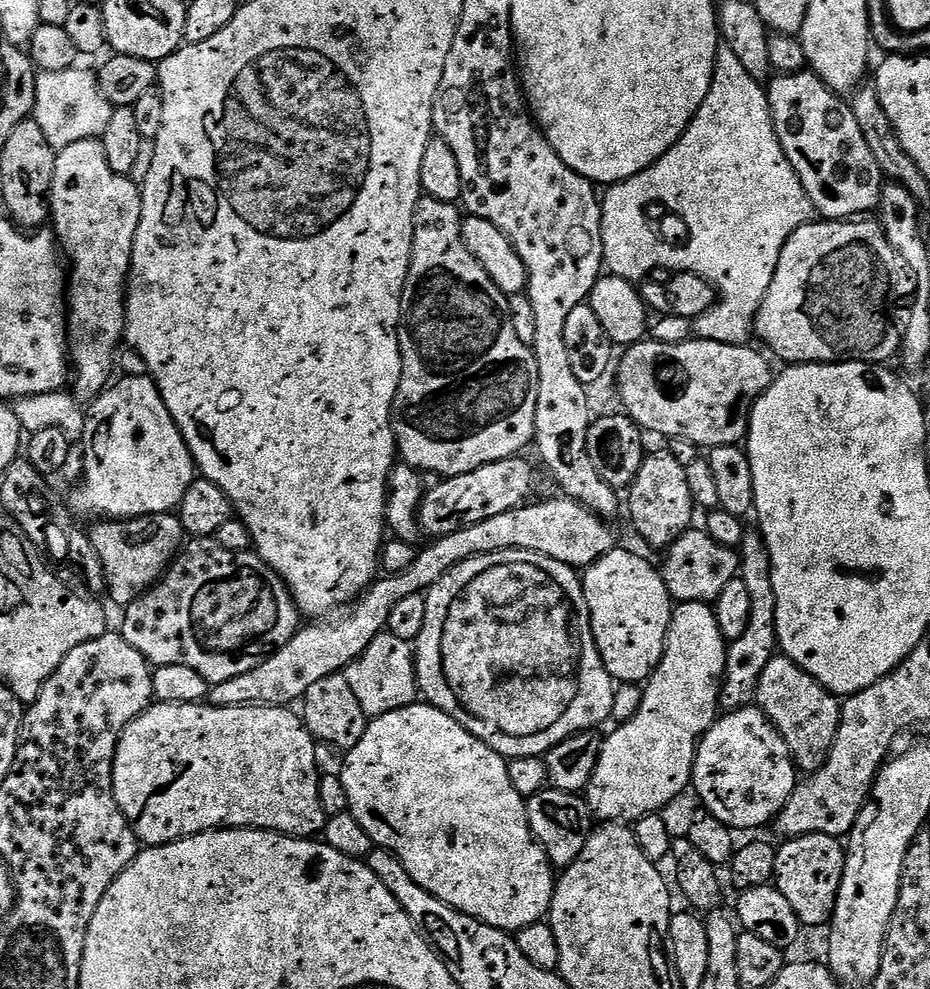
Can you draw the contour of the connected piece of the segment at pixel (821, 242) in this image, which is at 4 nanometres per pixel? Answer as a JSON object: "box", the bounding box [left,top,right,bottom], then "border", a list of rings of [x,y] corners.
{"box":[754,218,902,366],"border":[[[820,218],[803,224],[790,234],[786,246],[782,246],[778,270],[774,270],[774,282],[770,282],[770,290],[766,290],[766,298],[762,298],[762,306],[758,306],[756,311],[754,333],[773,357],[776,355],[778,359],[785,360],[783,363],[788,366],[842,364],[845,360],[883,365],[900,350],[902,328],[899,323],[892,324],[888,307],[892,304],[892,275],[901,268],[899,254],[890,246],[875,219]]]}

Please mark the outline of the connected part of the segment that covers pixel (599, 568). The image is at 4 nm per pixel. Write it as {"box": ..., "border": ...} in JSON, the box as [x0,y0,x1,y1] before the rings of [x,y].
{"box":[582,546,674,685],"border":[[[617,546],[583,569],[582,583],[599,660],[613,681],[643,685],[660,665],[674,607],[659,567]]]}

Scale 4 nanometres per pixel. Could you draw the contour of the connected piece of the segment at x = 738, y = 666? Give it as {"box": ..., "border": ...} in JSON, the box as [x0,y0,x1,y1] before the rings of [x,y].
{"box":[720,531,778,712],"border":[[[745,531],[738,555],[740,558],[738,578],[746,582],[746,590],[750,590],[750,622],[746,626],[746,634],[742,634],[742,638],[733,640],[728,645],[724,684],[720,687],[720,706],[724,712],[736,712],[740,708],[749,707],[755,701],[758,678],[762,678],[762,670],[766,670],[766,662],[770,662],[770,658],[778,652],[776,599],[770,550],[759,531]]]}

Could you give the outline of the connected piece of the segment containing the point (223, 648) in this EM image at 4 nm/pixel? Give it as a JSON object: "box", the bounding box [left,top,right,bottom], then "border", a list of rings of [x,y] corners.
{"box":[118,538,302,686],"border":[[[215,538],[189,539],[159,581],[123,612],[124,625],[118,628],[119,635],[130,642],[149,665],[156,668],[190,666],[198,670],[210,686],[254,670],[254,666],[286,646],[302,627],[302,613],[283,578],[255,551],[231,552]]]}

